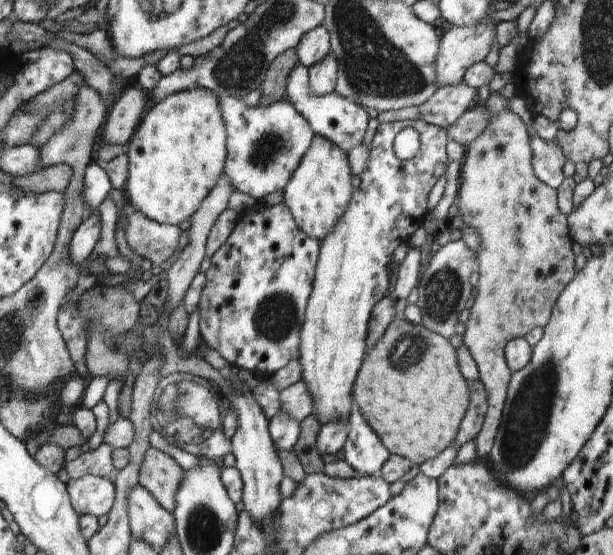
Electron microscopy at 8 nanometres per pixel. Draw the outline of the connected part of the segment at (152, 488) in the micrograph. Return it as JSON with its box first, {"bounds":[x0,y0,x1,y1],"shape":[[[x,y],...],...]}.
{"bounds":[138,447,184,511],"shape":[[[149,447],[143,456],[138,484],[142,485],[165,511],[175,509],[175,494],[184,478],[184,469],[165,452]]]}

